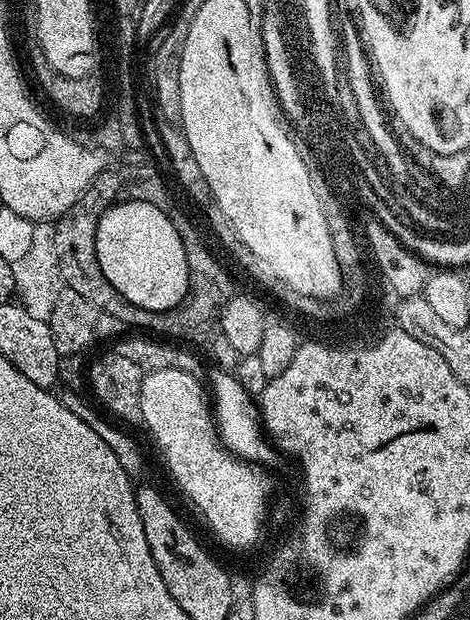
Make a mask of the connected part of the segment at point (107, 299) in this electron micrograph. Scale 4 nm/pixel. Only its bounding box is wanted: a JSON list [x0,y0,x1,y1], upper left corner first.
[52,168,158,332]

